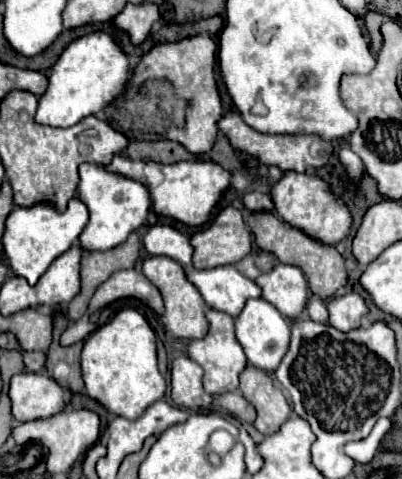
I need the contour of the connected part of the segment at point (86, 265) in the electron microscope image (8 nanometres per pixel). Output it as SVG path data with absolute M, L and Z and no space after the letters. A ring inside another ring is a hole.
M131 233L125 243L113 247L111 251L91 251L83 253L81 259L81 291L67 305L67 317L77 321L87 311L87 305L95 289L109 279L115 271L135 267L141 253L141 239L137 233Z

